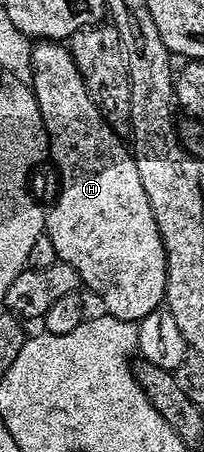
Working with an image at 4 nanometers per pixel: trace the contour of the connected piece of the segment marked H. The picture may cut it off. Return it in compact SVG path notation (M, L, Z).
M37 41L32 44L30 53L31 65L31 90L39 105L39 113L43 117L43 125L45 131L49 135L49 155L51 163L57 166L57 175L61 178L61 192L57 195L57 204L53 208L48 208L45 217L44 234L51 237L51 245L55 245L55 253L58 260L67 265L71 265L71 269L75 269L75 273L79 273L82 284L87 288L90 287L95 294L101 298L101 303L106 307L108 314L115 319L127 321L130 325L136 324L143 317L147 317L147 313L158 310L165 301L165 286L167 285L167 257L165 256L165 246L163 245L163 237L159 237L159 225L155 225L155 213L151 213L151 205L147 201L147 192L143 190L143 181L139 181L139 169L133 160L132 150L127 146L126 140L122 136L113 132L113 127L101 110L95 105L95 101L89 96L89 91L85 88L85 77L79 73L79 69L73 61L73 52L68 46L62 45L57 41Z

